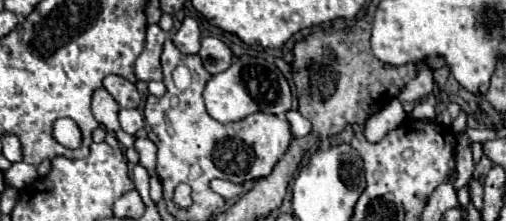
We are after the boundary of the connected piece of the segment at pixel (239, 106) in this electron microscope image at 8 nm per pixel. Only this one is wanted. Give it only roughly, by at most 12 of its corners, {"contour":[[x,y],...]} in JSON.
{"contour":[[237,58],[205,86],[223,124],[285,116],[291,86],[265,58]]}

